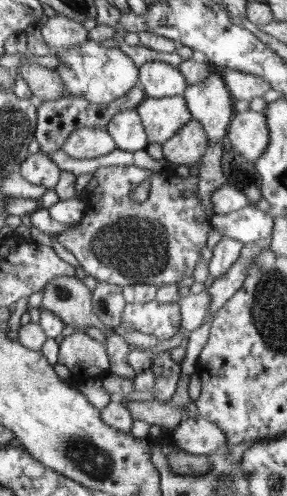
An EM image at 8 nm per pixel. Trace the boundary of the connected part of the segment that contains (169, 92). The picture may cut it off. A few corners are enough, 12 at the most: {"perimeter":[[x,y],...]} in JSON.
{"perimeter":[[158,60],[140,66],[146,97],[182,96],[177,67]]}

